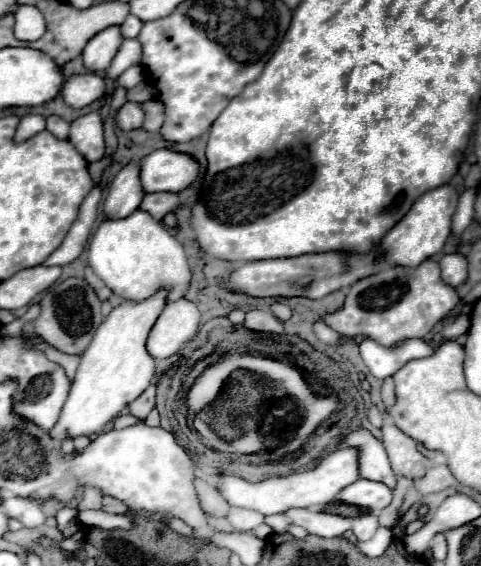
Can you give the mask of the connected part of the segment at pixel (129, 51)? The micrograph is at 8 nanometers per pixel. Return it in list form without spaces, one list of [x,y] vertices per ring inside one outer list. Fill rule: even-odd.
[[[123,40],[121,48],[117,50],[111,66],[107,68],[107,78],[119,78],[121,72],[125,72],[129,66],[139,64],[139,42],[133,40]]]

